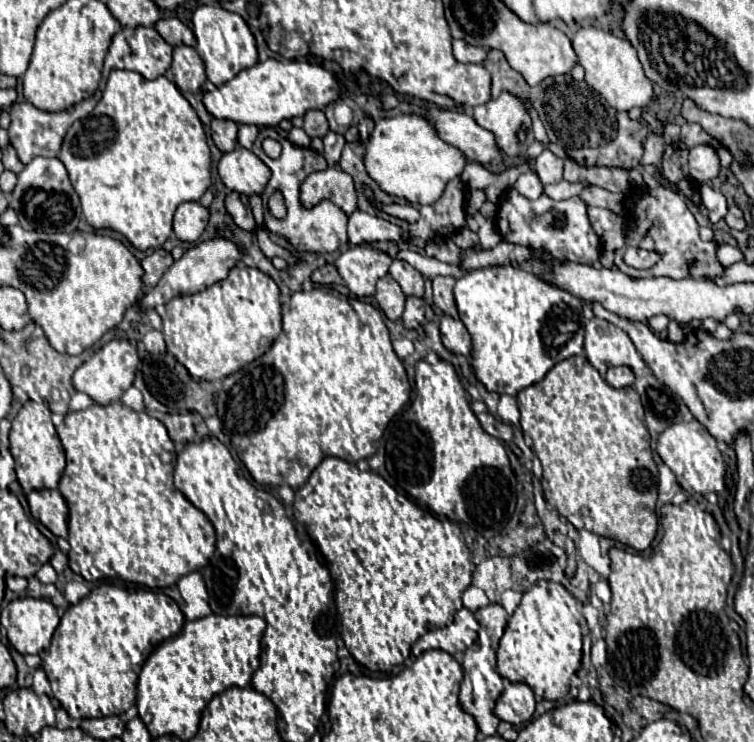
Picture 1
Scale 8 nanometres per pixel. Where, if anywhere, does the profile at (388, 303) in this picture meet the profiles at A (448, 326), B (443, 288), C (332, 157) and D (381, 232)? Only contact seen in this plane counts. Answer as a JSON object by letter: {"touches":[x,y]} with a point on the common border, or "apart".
{"A":"apart","B":"apart","C":"apart","D":"apart"}

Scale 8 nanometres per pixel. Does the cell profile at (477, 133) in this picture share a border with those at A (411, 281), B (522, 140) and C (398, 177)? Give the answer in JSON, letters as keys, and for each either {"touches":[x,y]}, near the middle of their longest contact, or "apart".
{"A":"apart","B":{"touches":[489,131]},"C":{"touches":[444,139]}}

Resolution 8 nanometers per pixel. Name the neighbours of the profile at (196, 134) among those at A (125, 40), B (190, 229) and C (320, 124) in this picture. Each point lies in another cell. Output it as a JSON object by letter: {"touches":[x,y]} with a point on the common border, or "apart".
{"A":{"touches":[145,77]},"B":{"touches":[175,210]},"C":"apart"}

